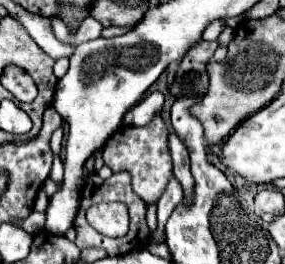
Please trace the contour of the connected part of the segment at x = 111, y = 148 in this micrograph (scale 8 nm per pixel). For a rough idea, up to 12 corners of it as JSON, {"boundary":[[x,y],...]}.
{"boundary":[[121,126],[103,148],[113,172],[133,192],[157,202],[171,176],[169,130]]}

